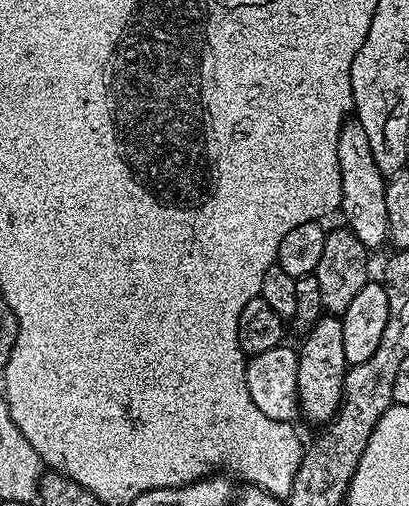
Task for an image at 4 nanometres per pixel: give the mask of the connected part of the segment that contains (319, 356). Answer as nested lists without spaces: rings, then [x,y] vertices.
[[[324,316],[306,331],[303,347],[298,347],[297,392],[299,393],[299,414],[311,422],[326,424],[335,417],[343,402],[343,378],[349,369],[345,360],[343,320],[339,316]]]

